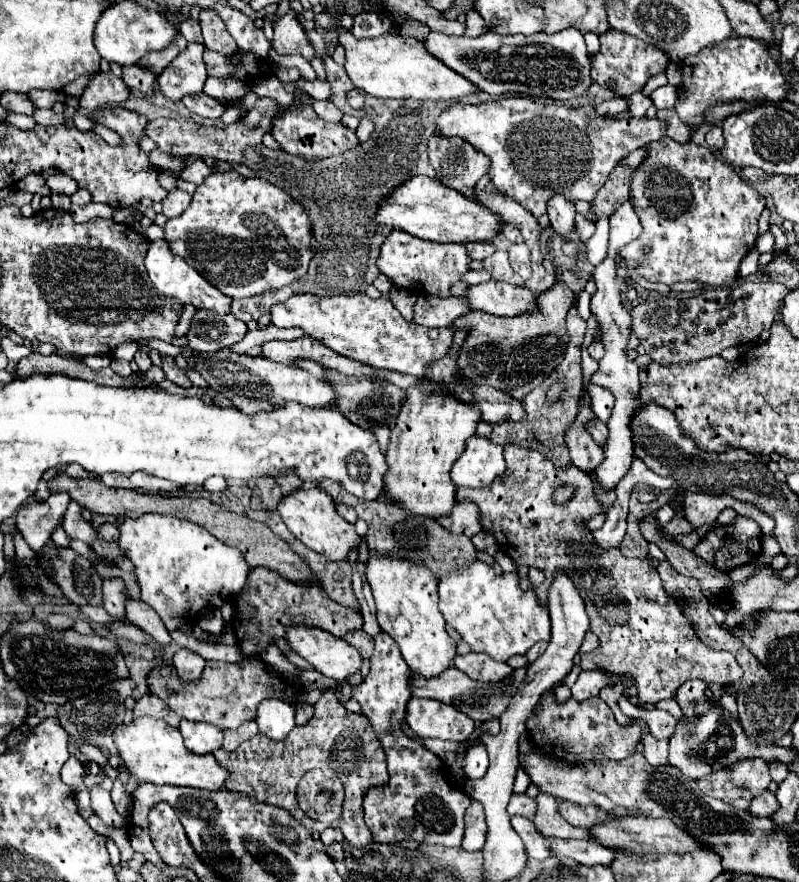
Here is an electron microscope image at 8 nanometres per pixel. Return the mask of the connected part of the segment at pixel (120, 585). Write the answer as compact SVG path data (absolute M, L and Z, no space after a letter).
M106 578L102 582L102 600L104 600L104 610L114 616L122 618L126 616L126 584L122 578Z

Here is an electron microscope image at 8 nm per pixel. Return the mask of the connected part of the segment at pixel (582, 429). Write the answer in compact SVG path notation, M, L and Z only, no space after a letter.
M578 402L578 414L564 432L564 442L570 450L570 462L584 472L592 472L600 460L604 460L604 450L592 440L586 424L596 418L594 410Z

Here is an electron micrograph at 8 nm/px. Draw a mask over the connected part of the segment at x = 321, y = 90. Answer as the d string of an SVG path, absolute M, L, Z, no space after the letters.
M300 76L296 82L286 84L284 88L289 93L294 92L296 88L300 88L316 100L327 100L331 93L330 83L320 81L318 79L315 81L308 81L302 76Z

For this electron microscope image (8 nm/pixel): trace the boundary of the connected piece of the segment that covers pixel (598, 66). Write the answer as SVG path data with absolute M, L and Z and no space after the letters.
M610 30L606 32L606 36L600 36L600 52L592 60L592 76L596 84L610 88L616 96L630 96L634 92L640 92L652 76L662 74L668 62L670 58L662 50L650 48L648 44L642 44L642 40L626 32Z

